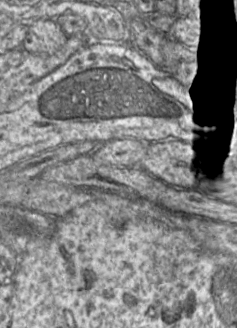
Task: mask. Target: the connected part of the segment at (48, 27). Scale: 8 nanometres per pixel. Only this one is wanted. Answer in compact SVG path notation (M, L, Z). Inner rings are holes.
M38 19L29 24L21 49L40 55L53 54L66 43L68 35L55 20Z

